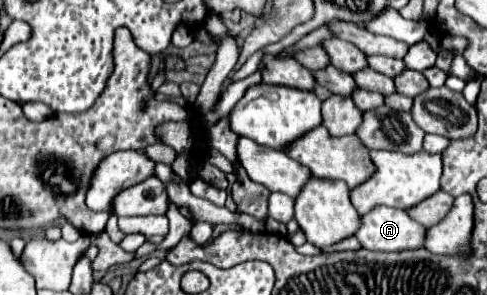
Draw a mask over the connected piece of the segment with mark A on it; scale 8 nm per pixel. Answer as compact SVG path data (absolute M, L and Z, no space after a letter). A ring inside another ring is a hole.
M375 207L361 217L363 225L355 233L363 249L369 251L407 251L425 247L427 229L413 221L405 211L393 207Z

